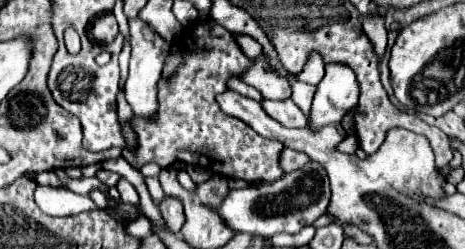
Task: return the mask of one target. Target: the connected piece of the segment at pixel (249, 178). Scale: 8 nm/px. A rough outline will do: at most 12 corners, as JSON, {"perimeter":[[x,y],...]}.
{"perimeter":[[214,20],[184,32],[184,64],[134,124],[140,168],[198,164],[248,184],[282,176],[284,144],[214,100],[250,66]]}

